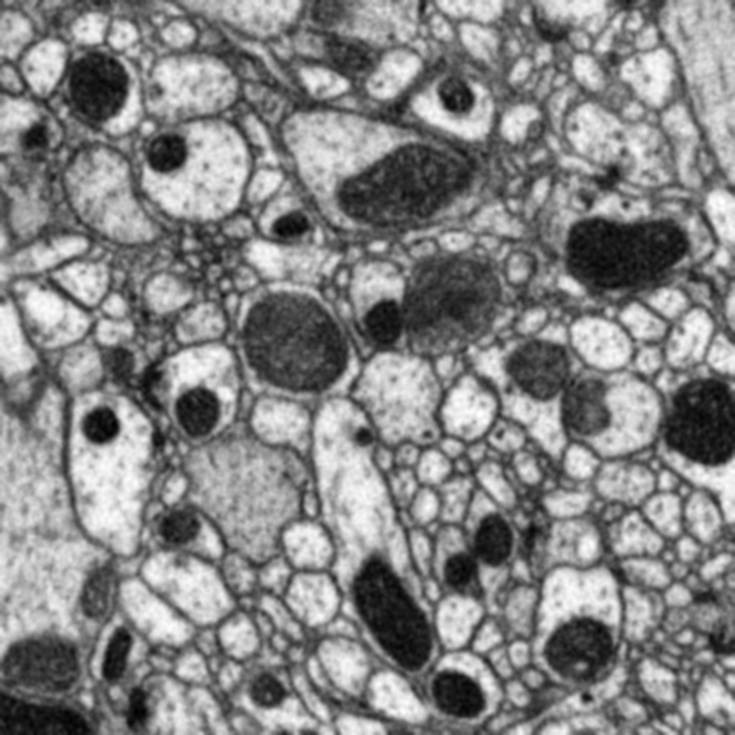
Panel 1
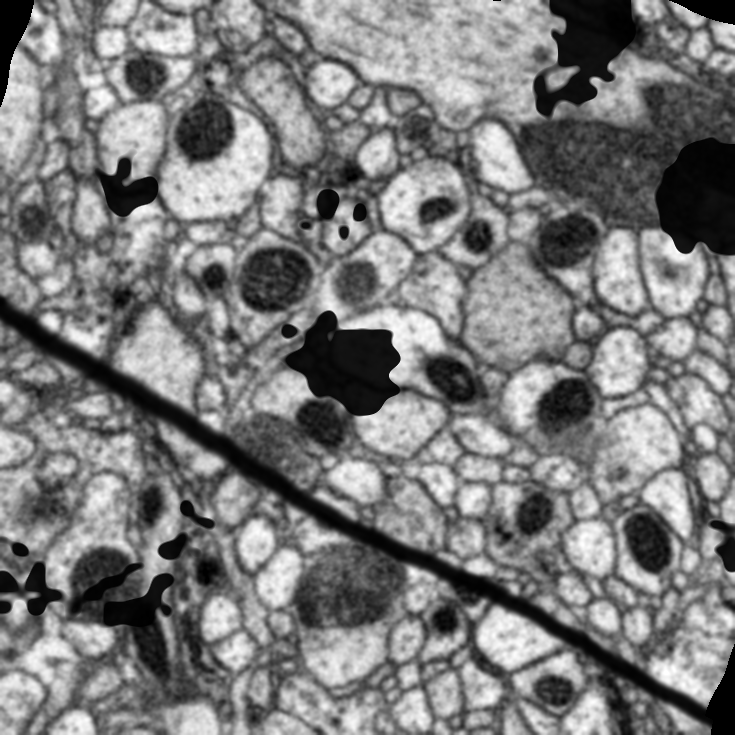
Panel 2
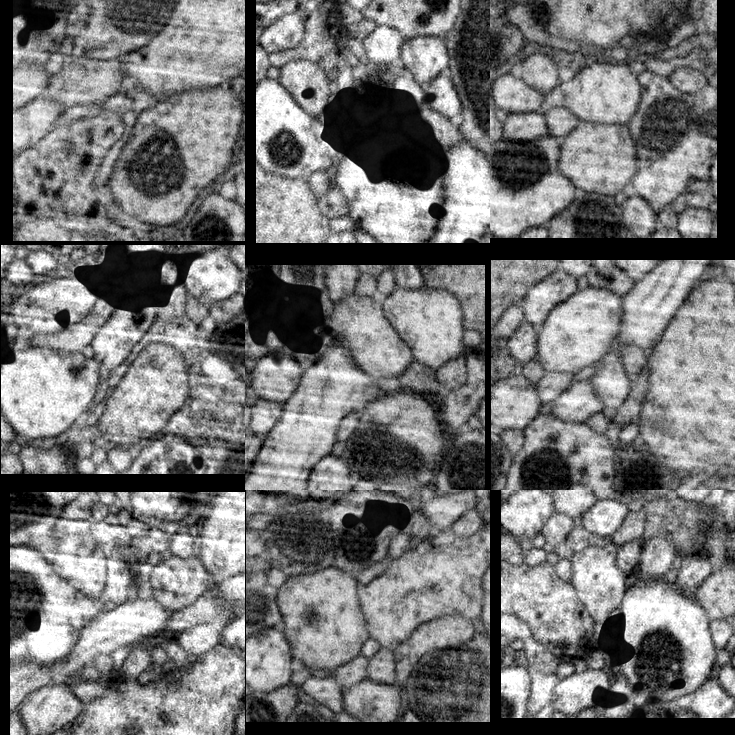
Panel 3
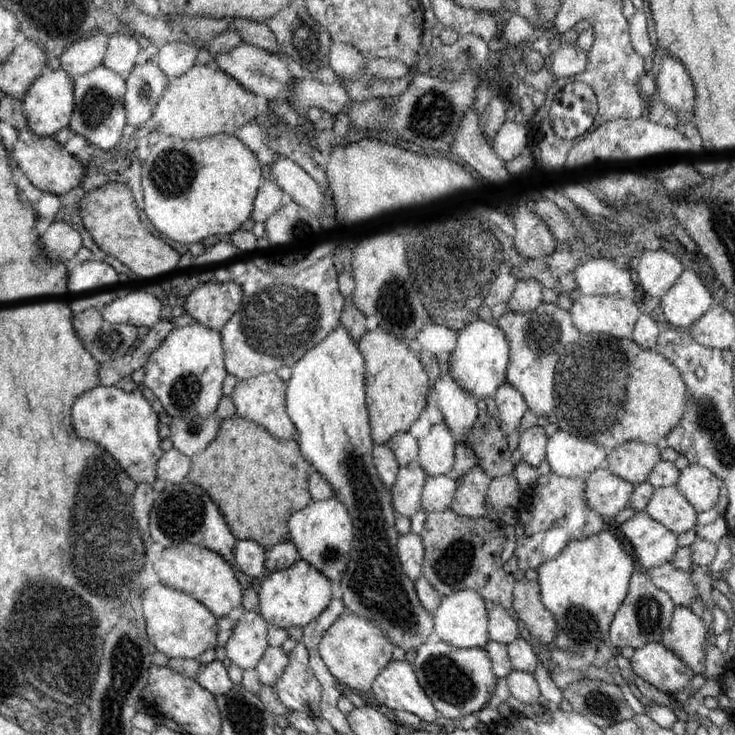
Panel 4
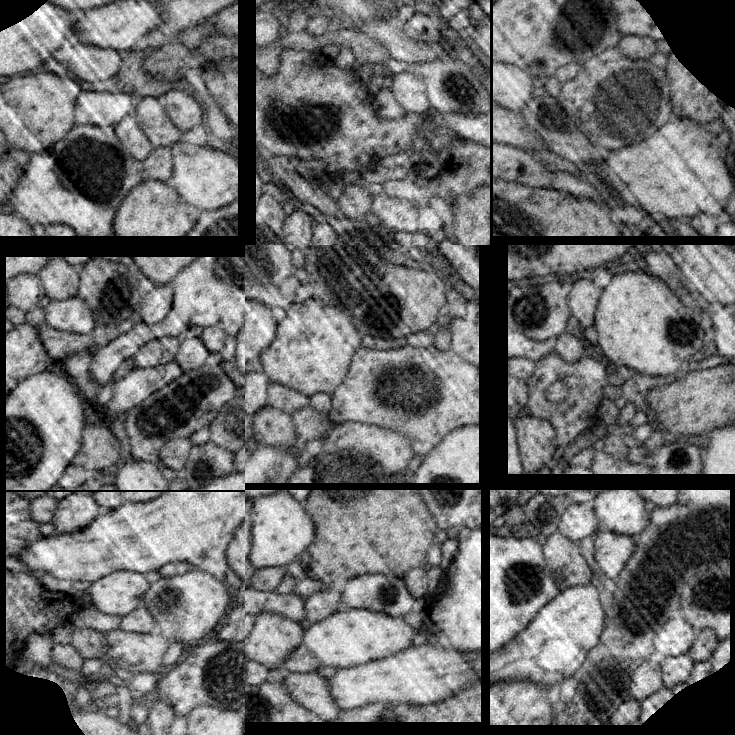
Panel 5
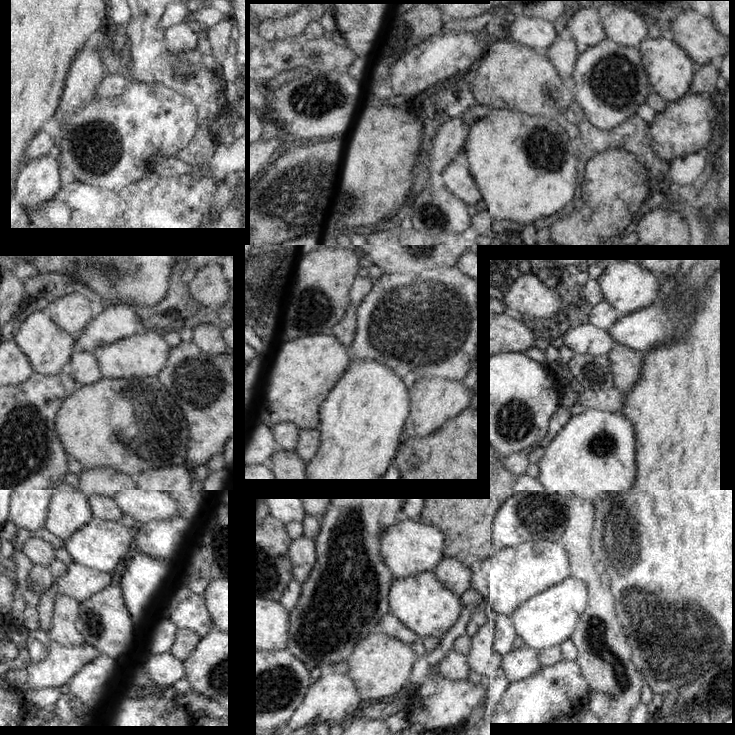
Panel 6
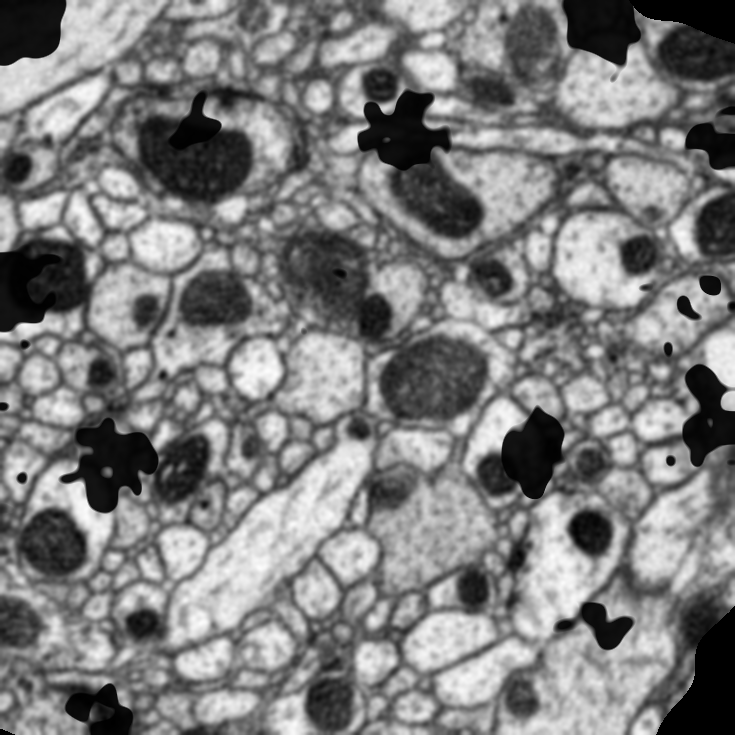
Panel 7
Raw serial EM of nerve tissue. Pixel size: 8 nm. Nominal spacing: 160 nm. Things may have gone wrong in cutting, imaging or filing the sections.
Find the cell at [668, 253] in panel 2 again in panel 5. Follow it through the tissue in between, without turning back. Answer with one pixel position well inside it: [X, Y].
[553, 648]

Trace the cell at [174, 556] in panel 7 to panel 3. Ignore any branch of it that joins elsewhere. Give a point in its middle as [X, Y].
[276, 378]

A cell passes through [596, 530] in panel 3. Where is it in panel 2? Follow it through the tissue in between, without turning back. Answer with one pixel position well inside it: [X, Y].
[483, 689]

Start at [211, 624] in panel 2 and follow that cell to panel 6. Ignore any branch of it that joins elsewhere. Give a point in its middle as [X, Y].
[72, 313]

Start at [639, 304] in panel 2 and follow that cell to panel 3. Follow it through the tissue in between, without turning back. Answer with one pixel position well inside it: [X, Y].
[576, 336]

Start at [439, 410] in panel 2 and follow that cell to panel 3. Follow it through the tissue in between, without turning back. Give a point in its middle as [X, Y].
[324, 621]

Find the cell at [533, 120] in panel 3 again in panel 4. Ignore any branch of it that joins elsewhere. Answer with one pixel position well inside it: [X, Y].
[687, 299]

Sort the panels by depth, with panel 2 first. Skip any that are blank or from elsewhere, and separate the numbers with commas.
2, 4, 6, 1, 7, 5, 3

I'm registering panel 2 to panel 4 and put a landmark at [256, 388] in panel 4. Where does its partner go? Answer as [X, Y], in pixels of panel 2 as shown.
[423, 285]

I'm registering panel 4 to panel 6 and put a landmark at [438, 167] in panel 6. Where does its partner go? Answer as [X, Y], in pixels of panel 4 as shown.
[288, 189]

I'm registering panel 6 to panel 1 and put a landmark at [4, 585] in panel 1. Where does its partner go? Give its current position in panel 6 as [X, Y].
[722, 571]

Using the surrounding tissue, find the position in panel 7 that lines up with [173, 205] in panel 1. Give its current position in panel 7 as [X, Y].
[611, 301]

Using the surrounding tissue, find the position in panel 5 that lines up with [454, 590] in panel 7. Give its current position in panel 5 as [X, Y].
[367, 592]

